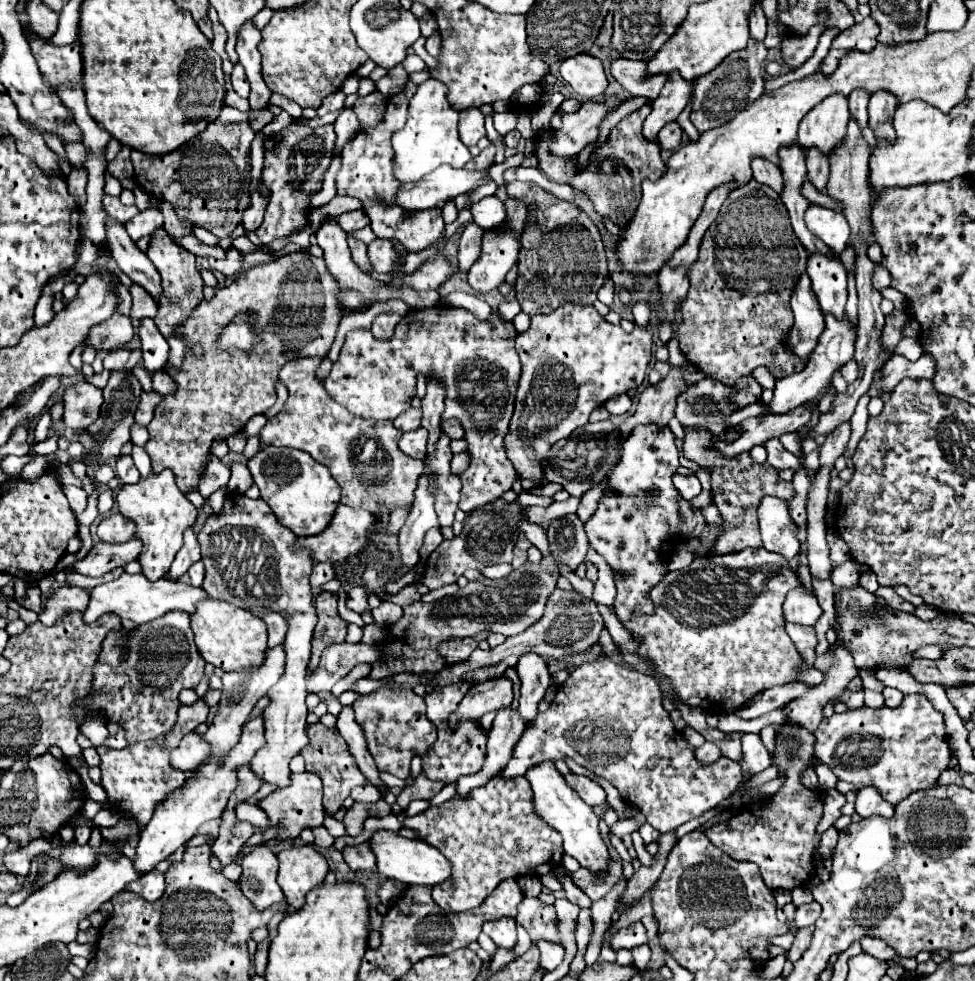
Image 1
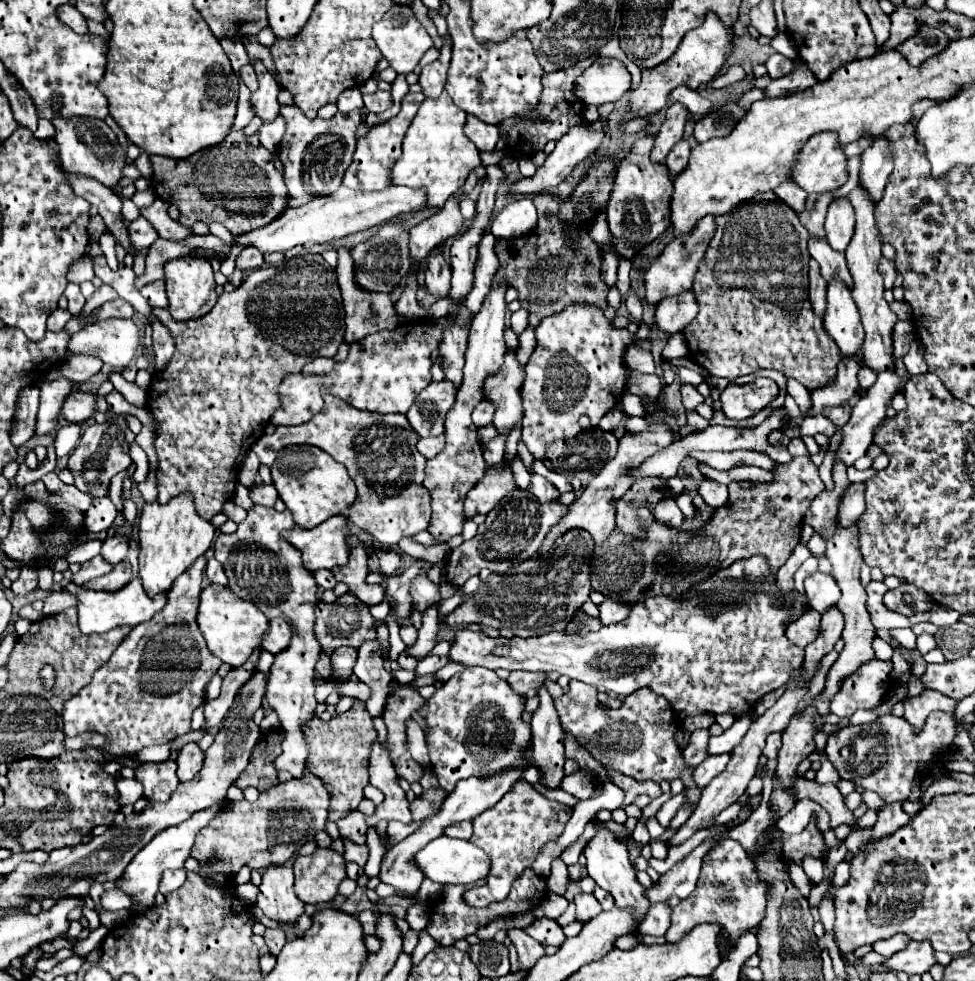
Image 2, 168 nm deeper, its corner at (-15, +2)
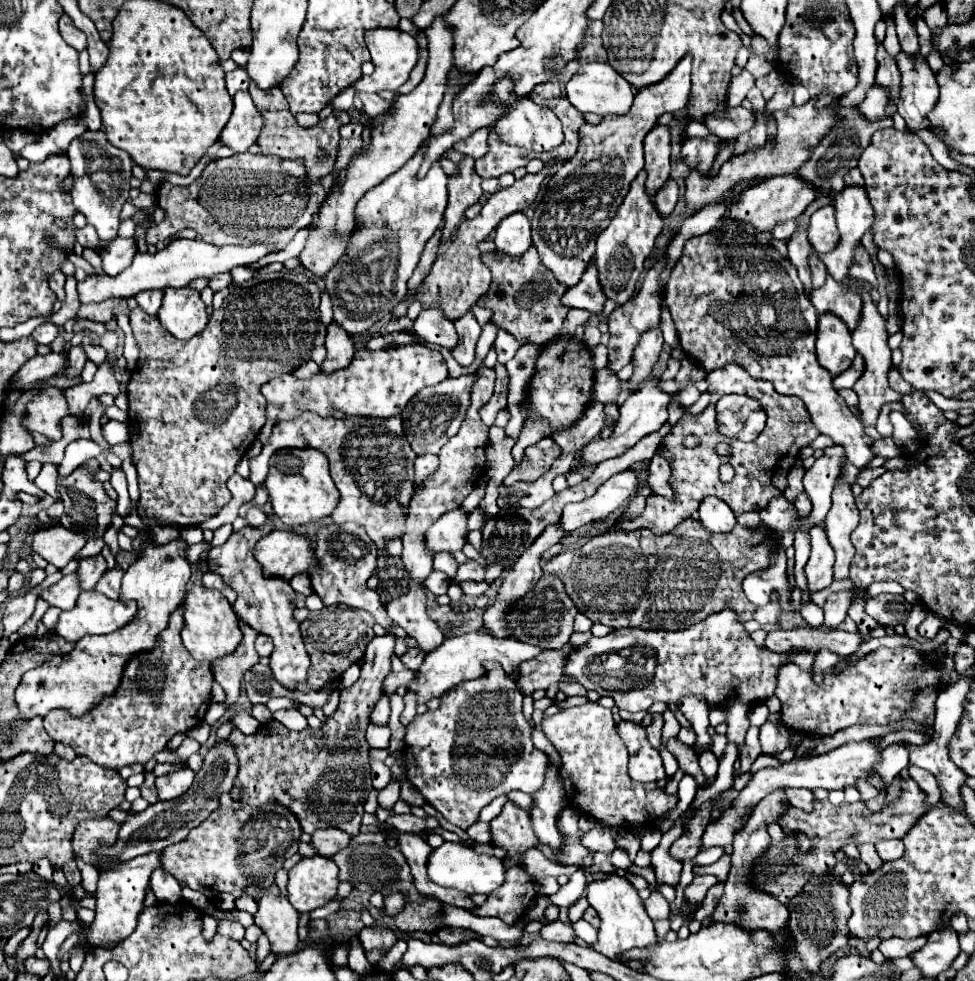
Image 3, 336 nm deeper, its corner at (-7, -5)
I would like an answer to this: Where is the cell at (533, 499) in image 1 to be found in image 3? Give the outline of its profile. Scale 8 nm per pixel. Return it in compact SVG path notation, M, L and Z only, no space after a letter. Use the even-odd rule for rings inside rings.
M622 471L614 477L610 477L604 485L598 487L596 495L590 499L584 499L580 503L566 505L562 513L562 529L574 531L588 523L602 523L608 521L614 513L618 513L628 499L644 485L642 475L636 475L634 471Z

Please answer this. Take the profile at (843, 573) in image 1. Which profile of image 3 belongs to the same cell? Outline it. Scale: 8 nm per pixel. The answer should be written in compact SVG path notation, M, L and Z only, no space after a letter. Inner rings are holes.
M896 581L874 582L867 587L868 597L875 597L881 593L904 593L904 587Z

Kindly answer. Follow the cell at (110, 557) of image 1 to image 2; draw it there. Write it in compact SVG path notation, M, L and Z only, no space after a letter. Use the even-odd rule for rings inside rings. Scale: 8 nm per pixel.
M94 556L92 560L88 560L88 562L82 564L80 572L74 574L72 582L78 584L78 586L82 586L82 584L90 582L92 578L104 576L104 574L108 574L108 572L112 572L112 570L114 570L114 566L112 566L110 562L104 562L104 556Z

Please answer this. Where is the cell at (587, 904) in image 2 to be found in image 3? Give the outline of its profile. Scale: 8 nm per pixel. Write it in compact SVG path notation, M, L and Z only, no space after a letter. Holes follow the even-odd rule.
M554 921L554 923L548 923L540 929L540 937L546 939L546 941L572 941L574 939L574 929L572 925L564 925L560 921Z

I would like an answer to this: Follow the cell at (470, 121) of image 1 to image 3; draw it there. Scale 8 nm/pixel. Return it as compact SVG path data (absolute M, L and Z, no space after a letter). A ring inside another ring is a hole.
M484 127L484 129L474 131L470 137L462 139L462 141L456 141L454 149L462 151L464 155L468 155L468 157L472 157L472 159L480 159L480 157L484 157L486 151L488 151L488 143L486 143L486 141L488 141L488 129Z

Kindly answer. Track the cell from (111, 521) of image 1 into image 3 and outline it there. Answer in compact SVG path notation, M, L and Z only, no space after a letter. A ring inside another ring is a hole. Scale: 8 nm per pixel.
M102 555L80 559L80 565L76 569L76 575L80 577L80 589L92 591L96 587L98 579L104 575L104 571L106 571L106 561Z

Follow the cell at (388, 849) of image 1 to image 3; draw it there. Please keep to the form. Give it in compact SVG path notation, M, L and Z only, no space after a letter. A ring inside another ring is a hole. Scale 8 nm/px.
M444 843L438 849L432 851L430 859L428 859L428 877L444 887L454 887L460 891L466 891L470 895L474 893L492 893L496 891L502 883L504 883L504 859L494 857L494 855L486 855L486 853L478 853L470 847L464 847L462 843Z

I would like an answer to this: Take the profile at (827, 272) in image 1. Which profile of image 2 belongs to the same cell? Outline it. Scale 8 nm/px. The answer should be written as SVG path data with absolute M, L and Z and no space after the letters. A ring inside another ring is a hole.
M832 280L828 282L828 308L824 314L824 330L836 340L840 352L844 356L852 356L864 340L864 330L860 322L860 314L852 292L844 282Z

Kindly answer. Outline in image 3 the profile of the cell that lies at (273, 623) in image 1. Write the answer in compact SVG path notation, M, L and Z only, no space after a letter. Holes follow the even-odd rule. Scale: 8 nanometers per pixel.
M258 635L258 639L256 639L256 651L258 651L258 655L260 657L270 657L272 649L274 649L272 639L266 637L266 635Z

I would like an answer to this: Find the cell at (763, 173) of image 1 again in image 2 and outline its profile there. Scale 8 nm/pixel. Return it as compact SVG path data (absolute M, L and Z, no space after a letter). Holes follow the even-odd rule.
M790 180L778 184L776 190L774 190L774 194L776 194L784 204L788 204L796 214L800 214L800 212L804 210L806 196L808 196L808 194L804 194L804 190L800 190L800 186L796 186L796 182L790 182Z

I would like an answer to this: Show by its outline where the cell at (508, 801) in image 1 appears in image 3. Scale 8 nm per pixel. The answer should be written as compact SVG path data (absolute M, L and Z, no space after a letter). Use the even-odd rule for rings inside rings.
M506 803L504 811L496 819L492 819L490 825L492 825L492 835L494 835L494 845L508 851L506 867L520 865L522 853L526 849L536 847L538 843L532 831L530 813L512 803Z

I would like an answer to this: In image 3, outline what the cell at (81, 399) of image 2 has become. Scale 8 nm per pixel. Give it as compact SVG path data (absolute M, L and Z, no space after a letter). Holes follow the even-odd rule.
M42 387L38 395L26 405L26 415L22 419L24 427L30 433L42 433L50 439L62 439L60 421L66 417L68 405L60 389L56 387Z

